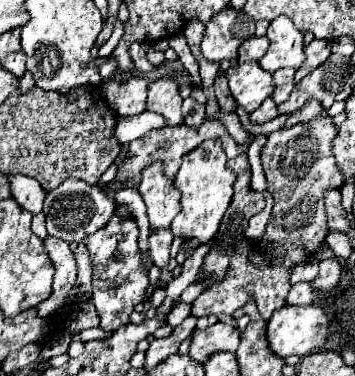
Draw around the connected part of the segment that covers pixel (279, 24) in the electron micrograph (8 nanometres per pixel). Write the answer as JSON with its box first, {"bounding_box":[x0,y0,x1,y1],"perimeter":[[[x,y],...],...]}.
{"bounding_box":[260,16,304,72],"perimeter":[[[280,16],[270,22],[268,34],[270,48],[262,56],[260,66],[266,72],[276,72],[278,68],[300,68],[304,64],[304,32],[300,32],[294,22]]]}

